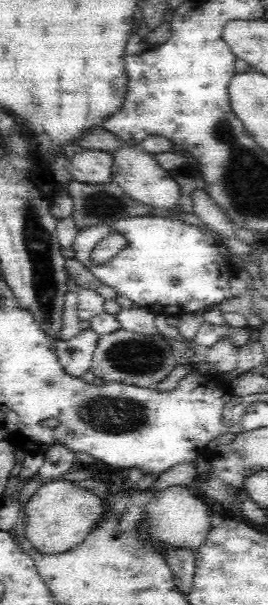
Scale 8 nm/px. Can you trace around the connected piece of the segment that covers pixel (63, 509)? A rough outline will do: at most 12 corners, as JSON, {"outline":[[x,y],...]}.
{"outline":[[56,480],[23,505],[34,553],[56,555],[101,518],[94,491]]}

